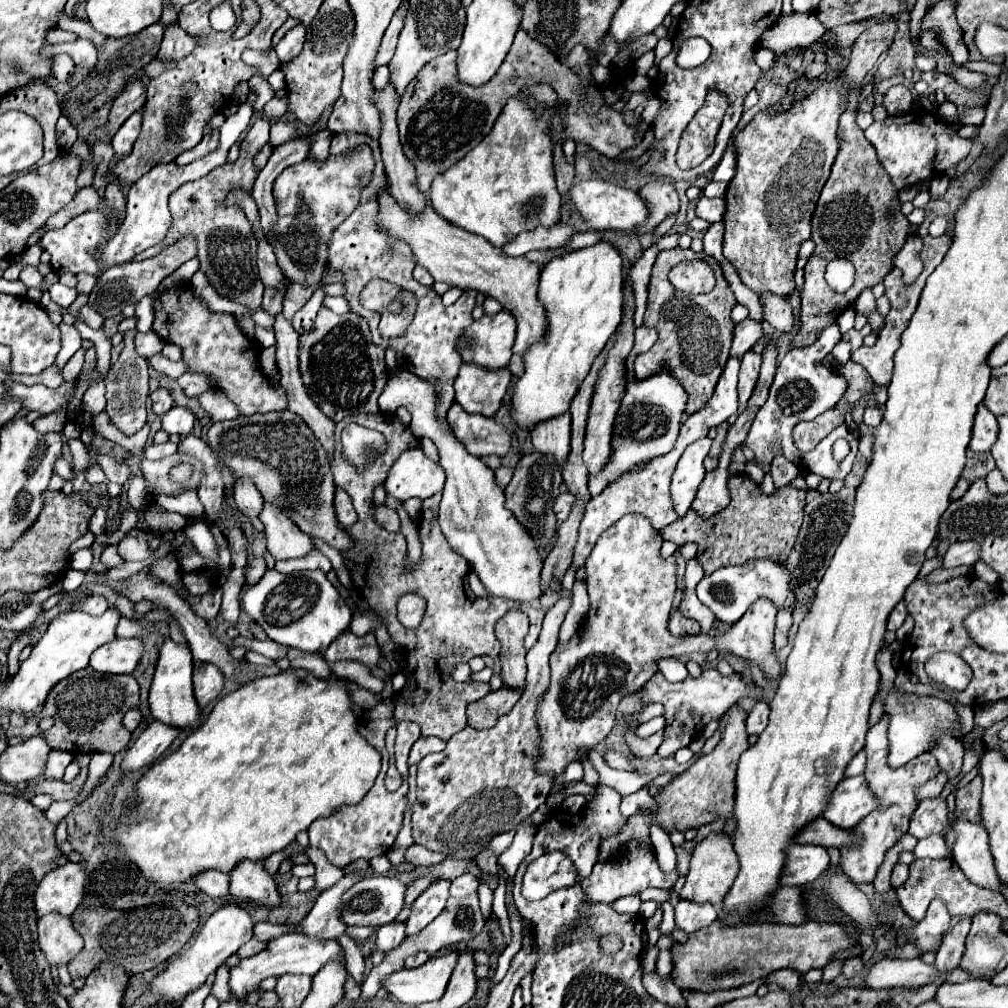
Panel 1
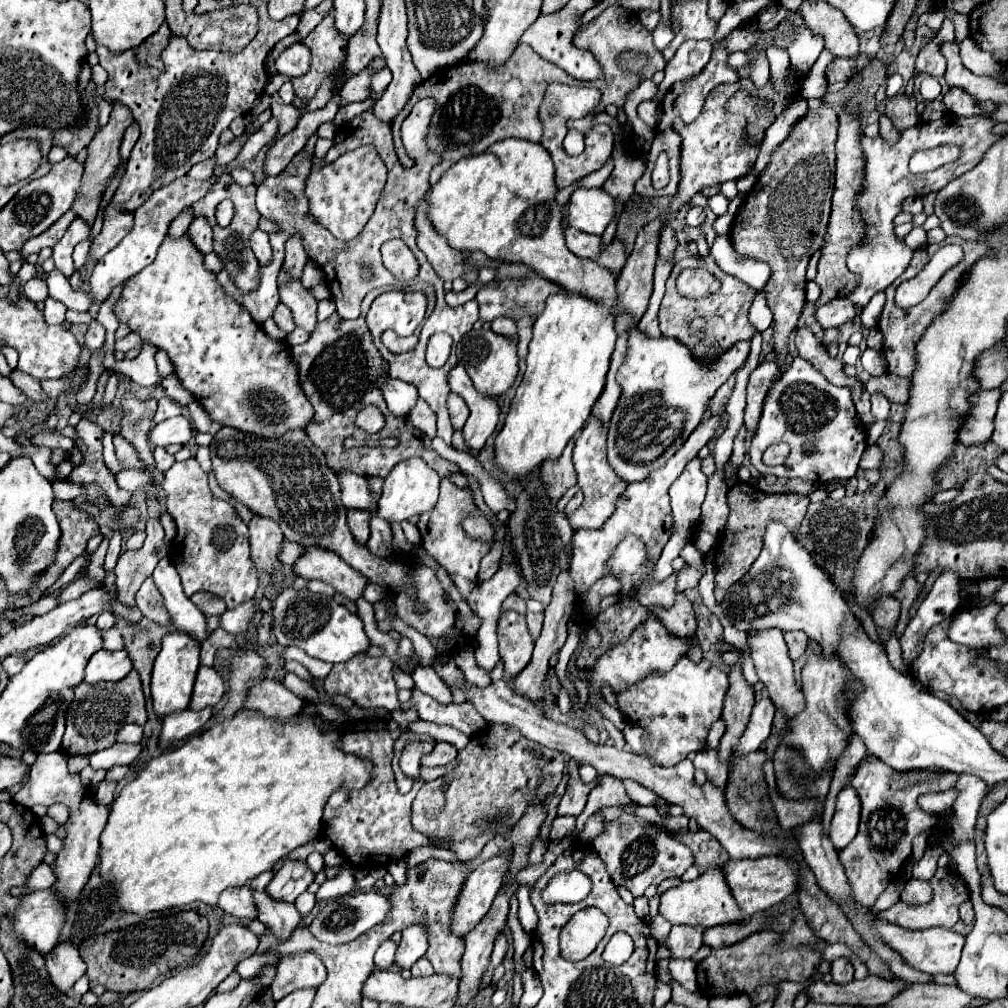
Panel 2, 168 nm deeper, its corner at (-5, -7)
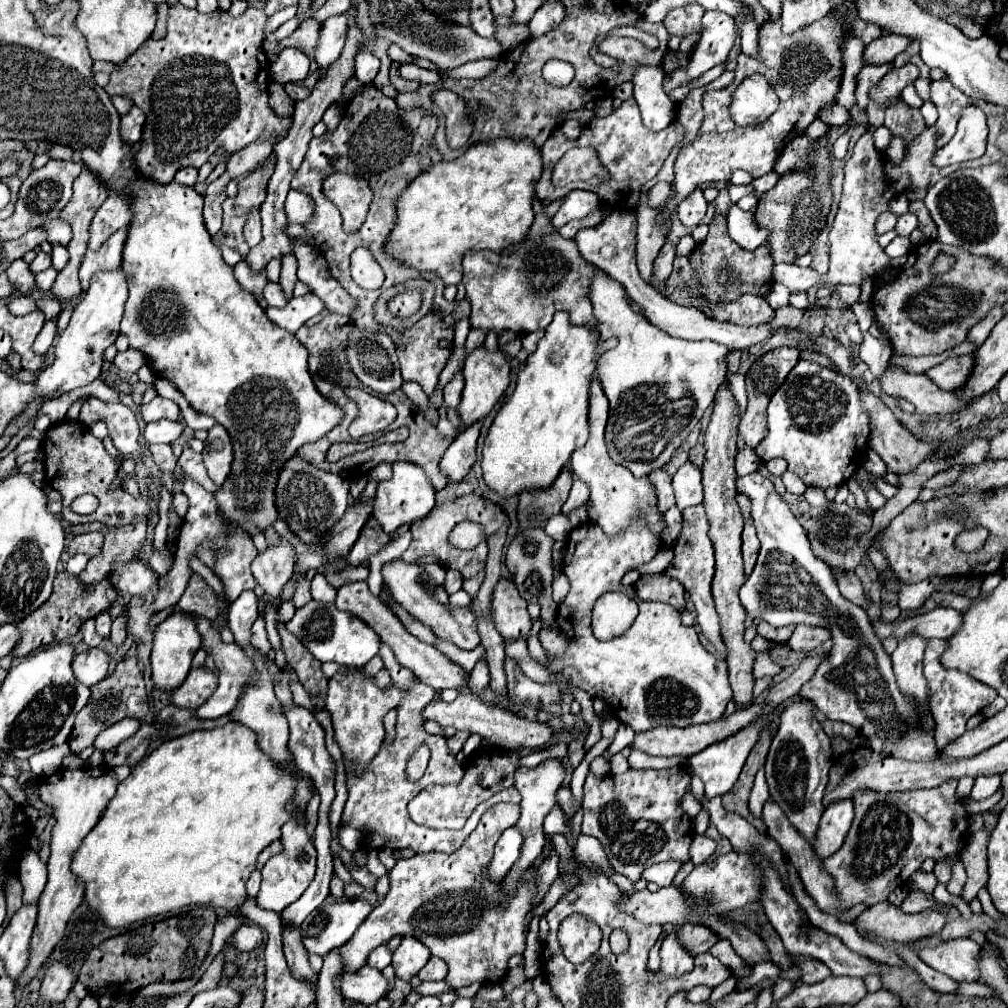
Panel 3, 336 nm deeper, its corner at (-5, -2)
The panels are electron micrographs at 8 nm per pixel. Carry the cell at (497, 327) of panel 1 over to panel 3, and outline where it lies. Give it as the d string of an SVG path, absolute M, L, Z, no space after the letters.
M478 345L476 349L472 349L466 357L466 363L464 363L464 393L462 393L462 401L458 405L458 413L462 417L462 423L464 427L468 427L472 421L480 421L484 419L492 407L496 405L496 401L500 399L500 395L506 391L506 387L510 385L510 361L506 357L506 353L502 349L486 349L484 345Z

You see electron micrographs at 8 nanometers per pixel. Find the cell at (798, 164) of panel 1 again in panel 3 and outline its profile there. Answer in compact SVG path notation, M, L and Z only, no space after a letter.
M828 133L816 139L814 153L810 153L810 171L788 171L786 175L780 175L778 183L766 191L758 207L754 211L754 219L760 227L768 229L770 235L766 239L766 245L770 247L770 255L774 263L796 263L800 255L806 255L820 235L820 231L826 227L826 217L830 213L832 205L832 169L830 169L830 151L828 151Z

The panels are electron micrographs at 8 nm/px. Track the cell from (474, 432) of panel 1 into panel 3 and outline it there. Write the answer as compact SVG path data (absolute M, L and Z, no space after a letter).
M458 373L458 375L454 375L454 379L442 391L444 393L444 403L448 407L456 409L462 401L462 389L464 389L464 377L462 377L462 373Z

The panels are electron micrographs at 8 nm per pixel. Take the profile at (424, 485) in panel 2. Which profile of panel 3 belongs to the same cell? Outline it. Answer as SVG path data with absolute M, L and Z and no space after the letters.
M398 461L392 465L392 479L378 483L378 491L374 497L374 511L372 515L380 521L382 529L386 533L394 533L398 525L412 523L414 519L426 517L432 507L436 505L436 489L432 487L430 479L422 471L422 467L410 463L410 461Z

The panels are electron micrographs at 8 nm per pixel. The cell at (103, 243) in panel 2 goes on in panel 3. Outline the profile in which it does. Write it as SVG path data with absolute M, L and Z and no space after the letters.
M122 227L120 231L116 231L114 235L110 235L110 239L98 249L92 251L88 249L82 265L80 265L80 283L82 283L82 291L86 291L90 277L100 271L100 269L116 269L122 263L122 249L126 245L126 233L128 227Z

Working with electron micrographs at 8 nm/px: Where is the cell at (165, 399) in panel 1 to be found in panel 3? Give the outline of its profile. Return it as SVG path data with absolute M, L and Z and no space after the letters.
M156 397L152 399L148 405L140 407L142 419L144 421L158 421L158 419L178 419L180 417L180 409L174 405L174 401L168 401L164 397Z

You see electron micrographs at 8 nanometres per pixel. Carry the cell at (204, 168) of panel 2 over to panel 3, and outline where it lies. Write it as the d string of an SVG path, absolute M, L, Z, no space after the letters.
M194 167L182 169L182 171L178 171L178 175L174 177L174 181L180 183L180 185L190 185L192 187L198 181L198 169L194 169Z

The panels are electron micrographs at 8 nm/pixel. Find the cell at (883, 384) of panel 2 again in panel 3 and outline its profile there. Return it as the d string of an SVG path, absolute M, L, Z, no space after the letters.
M996 305L982 321L969 331L966 340L978 348L987 339L996 323L1000 321L1003 316L1003 305Z

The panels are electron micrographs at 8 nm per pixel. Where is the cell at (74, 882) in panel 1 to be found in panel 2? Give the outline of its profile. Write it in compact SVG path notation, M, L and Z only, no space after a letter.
M48 888L24 896L14 910L12 930L20 942L26 942L40 954L48 954L56 946L64 920L66 908L54 896L54 890Z

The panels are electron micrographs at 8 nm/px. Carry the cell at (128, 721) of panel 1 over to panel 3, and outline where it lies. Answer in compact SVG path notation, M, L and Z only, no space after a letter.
M122 719L110 725L106 731L102 731L94 741L94 747L100 751L110 751L112 747L120 745L124 739L130 739L138 731L138 727L140 727L138 719Z

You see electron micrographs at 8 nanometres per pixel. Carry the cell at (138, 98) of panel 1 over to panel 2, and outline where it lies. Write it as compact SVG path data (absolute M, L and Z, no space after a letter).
M114 102L112 114L110 114L110 122L104 128L100 128L100 132L92 138L92 142L88 146L88 158L86 158L86 164L84 164L84 176L82 176L82 182L80 182L80 188L78 188L78 196L76 196L74 204L72 204L74 214L78 218L82 218L86 224L94 224L94 220L96 220L96 214L100 210L100 202L102 202L102 196L104 196L104 188L106 188L110 176L116 172L116 168L122 162L120 154L118 154L118 148L120 148L124 130L132 122L134 122L132 112L120 112L120 102Z

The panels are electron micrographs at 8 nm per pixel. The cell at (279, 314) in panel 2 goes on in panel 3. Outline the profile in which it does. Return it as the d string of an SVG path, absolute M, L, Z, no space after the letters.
M268 283L266 291L264 291L264 299L272 307L286 307L288 305L288 297L284 295L284 289L280 283Z

